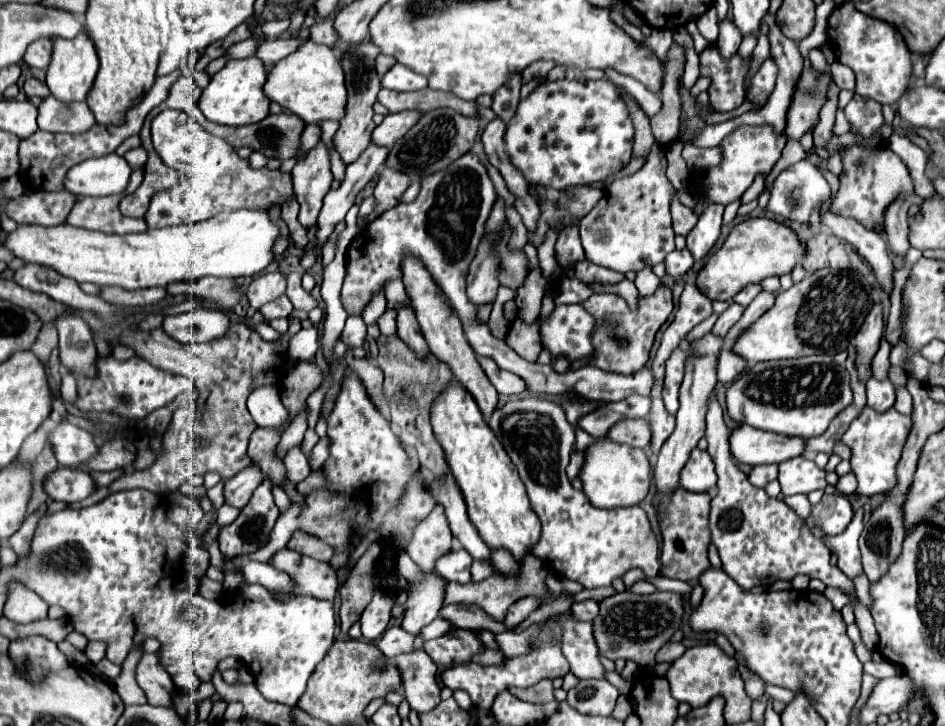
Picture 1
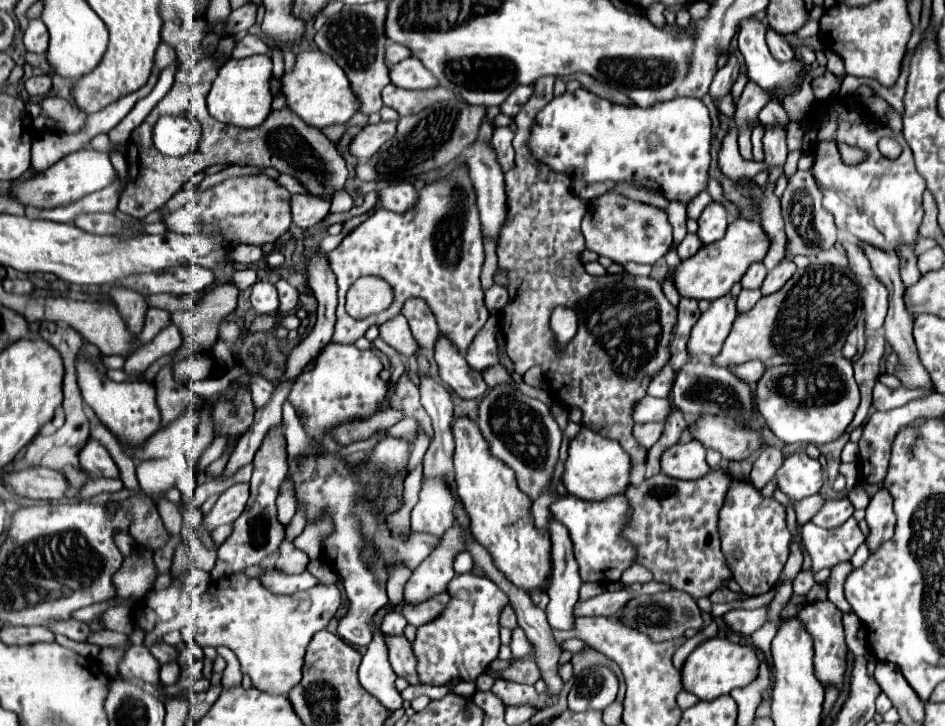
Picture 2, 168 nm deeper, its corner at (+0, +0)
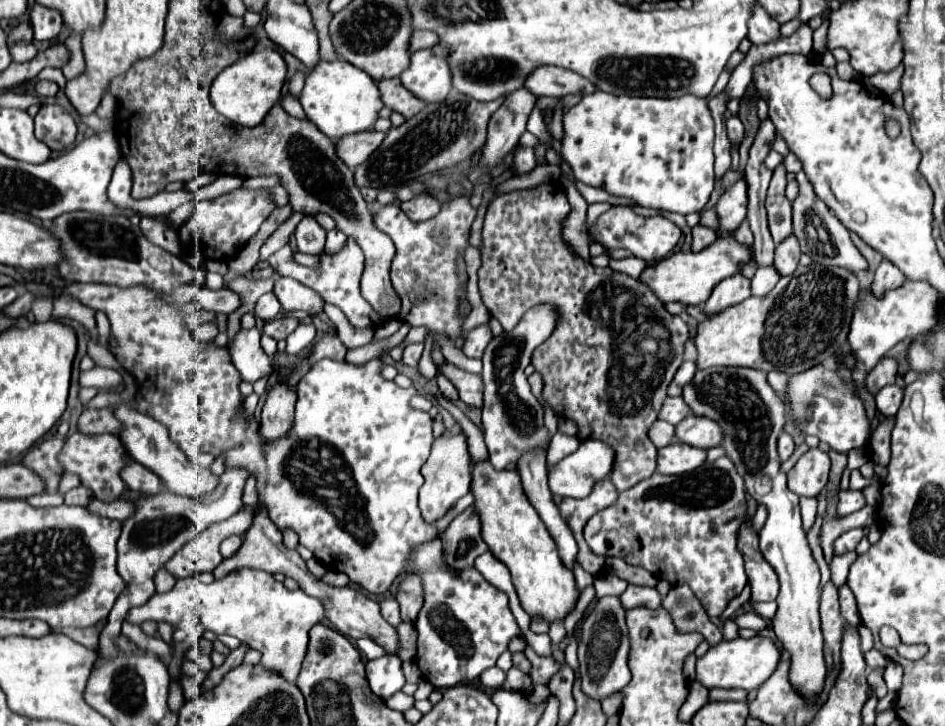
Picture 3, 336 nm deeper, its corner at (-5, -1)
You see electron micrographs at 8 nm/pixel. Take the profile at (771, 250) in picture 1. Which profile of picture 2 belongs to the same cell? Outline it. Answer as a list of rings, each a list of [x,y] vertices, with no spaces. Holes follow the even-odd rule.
[[[738,217],[734,223],[728,225],[726,235],[720,241],[700,247],[700,251],[694,257],[680,263],[674,275],[678,293],[690,299],[708,299],[708,301],[720,299],[730,293],[732,285],[744,277],[750,265],[764,261],[762,257],[766,257],[766,253],[768,253],[768,237],[764,237],[760,221]]]

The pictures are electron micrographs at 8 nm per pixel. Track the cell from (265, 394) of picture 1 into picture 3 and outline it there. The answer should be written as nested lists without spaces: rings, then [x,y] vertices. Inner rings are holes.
[[[241,328],[229,344],[233,364],[245,382],[255,382],[271,372],[271,358],[263,352],[259,338],[261,332],[257,328]]]

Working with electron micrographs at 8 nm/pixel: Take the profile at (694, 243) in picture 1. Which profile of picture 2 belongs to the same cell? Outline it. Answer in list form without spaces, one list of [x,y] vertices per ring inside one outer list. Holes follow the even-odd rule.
[[[710,203],[698,219],[698,237],[702,245],[710,245],[724,237],[728,227],[726,209],[720,203]]]

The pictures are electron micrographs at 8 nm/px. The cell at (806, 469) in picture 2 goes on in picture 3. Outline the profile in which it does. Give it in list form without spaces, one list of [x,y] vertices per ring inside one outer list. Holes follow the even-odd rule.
[[[811,448],[787,472],[789,490],[799,496],[817,496],[827,484],[829,466],[831,462],[827,452],[821,452],[819,448]]]

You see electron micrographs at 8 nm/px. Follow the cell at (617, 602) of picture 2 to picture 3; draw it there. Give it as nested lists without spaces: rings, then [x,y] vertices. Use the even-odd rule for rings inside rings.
[[[629,584],[627,590],[621,594],[621,602],[623,608],[629,610],[633,606],[645,606],[645,608],[659,608],[661,606],[661,594],[657,592],[657,588],[649,588],[649,586],[635,586]]]

